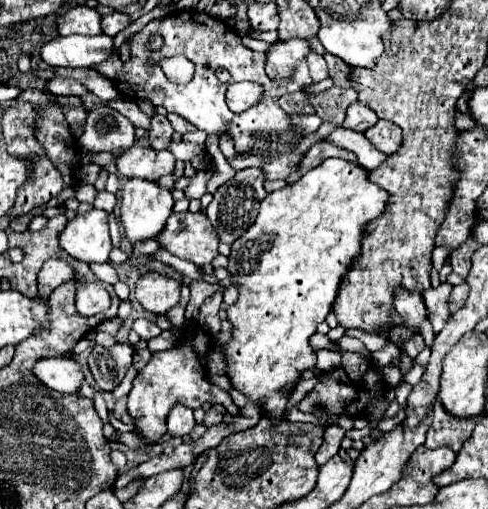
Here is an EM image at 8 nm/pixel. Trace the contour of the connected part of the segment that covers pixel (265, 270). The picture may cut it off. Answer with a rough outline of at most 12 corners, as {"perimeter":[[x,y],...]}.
{"perimeter":[[328,159],[232,243],[232,387],[274,423],[388,191]]}

